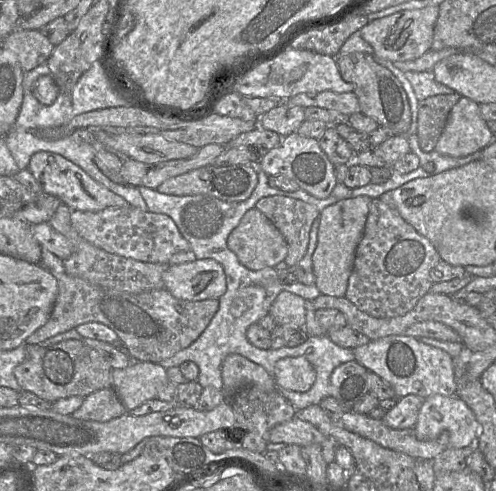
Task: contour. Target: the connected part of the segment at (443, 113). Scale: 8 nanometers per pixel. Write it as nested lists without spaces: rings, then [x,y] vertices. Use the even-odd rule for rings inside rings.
[[[454,92],[450,95],[430,96],[419,101],[417,136],[422,151],[430,153],[435,149],[448,115],[460,98],[461,96]]]

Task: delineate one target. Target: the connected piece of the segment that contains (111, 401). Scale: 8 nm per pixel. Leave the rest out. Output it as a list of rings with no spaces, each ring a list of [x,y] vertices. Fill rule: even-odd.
[[[109,388],[97,390],[86,397],[71,415],[80,420],[105,422],[126,413],[115,391]]]

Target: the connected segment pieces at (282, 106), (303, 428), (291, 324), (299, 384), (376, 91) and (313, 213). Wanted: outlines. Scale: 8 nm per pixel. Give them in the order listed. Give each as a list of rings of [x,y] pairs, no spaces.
[[[280,102],[276,107],[259,117],[259,126],[285,137],[296,132],[305,120],[304,109],[301,106]]]
[[[298,416],[286,423],[276,425],[268,435],[269,443],[284,443],[301,447],[310,444],[322,444],[327,438],[313,424]]]
[[[281,292],[270,307],[269,314],[278,326],[304,330],[308,302],[290,292]]]
[[[286,357],[274,366],[276,387],[297,393],[307,392],[316,381],[316,371],[305,357]]]
[[[350,53],[337,55],[336,64],[341,78],[351,86],[358,98],[360,112],[372,118],[379,126],[389,128],[394,135],[406,135],[411,124],[411,112],[407,95],[394,74],[378,64],[373,55]]]
[[[288,196],[261,198],[255,208],[262,212],[284,237],[288,245],[284,260],[287,267],[297,266],[307,252],[310,230],[320,212],[315,206]]]

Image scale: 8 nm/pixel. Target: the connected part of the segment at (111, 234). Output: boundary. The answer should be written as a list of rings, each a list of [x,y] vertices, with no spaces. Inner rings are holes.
[[[131,205],[108,207],[100,211],[72,210],[70,218],[77,233],[89,243],[106,252],[138,261],[169,265],[173,254],[191,249],[168,215],[144,212]]]

